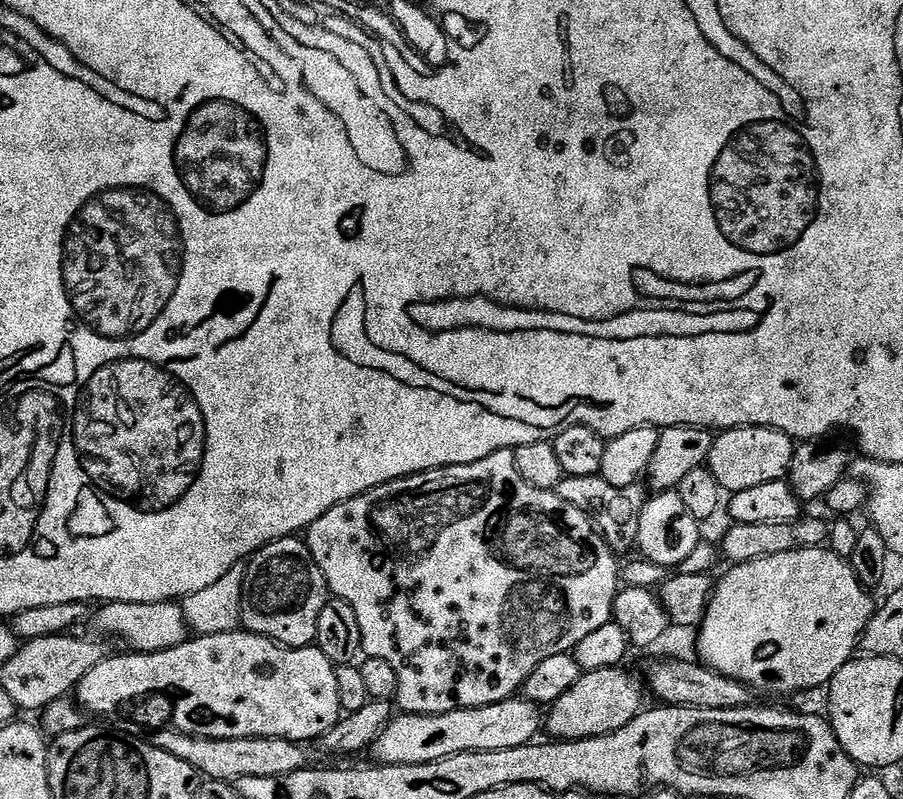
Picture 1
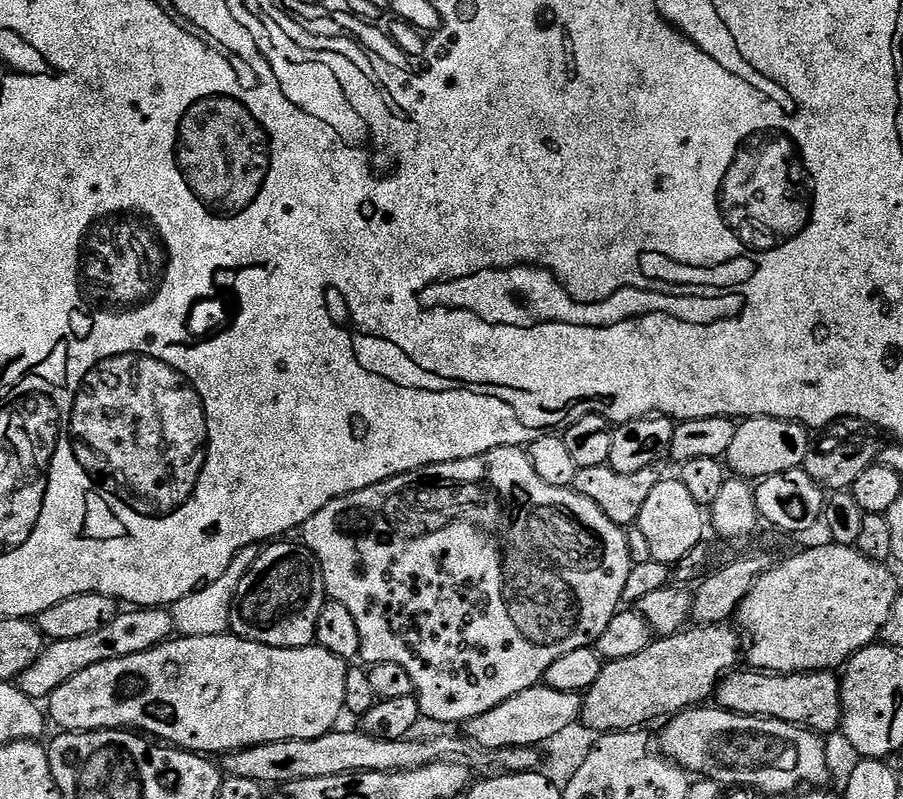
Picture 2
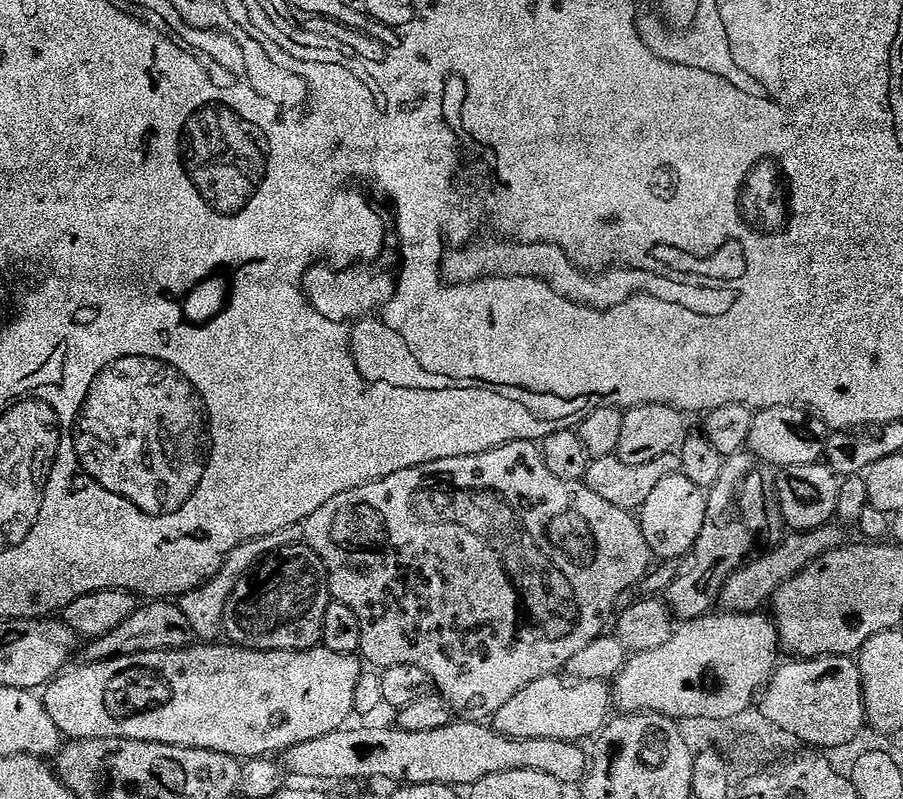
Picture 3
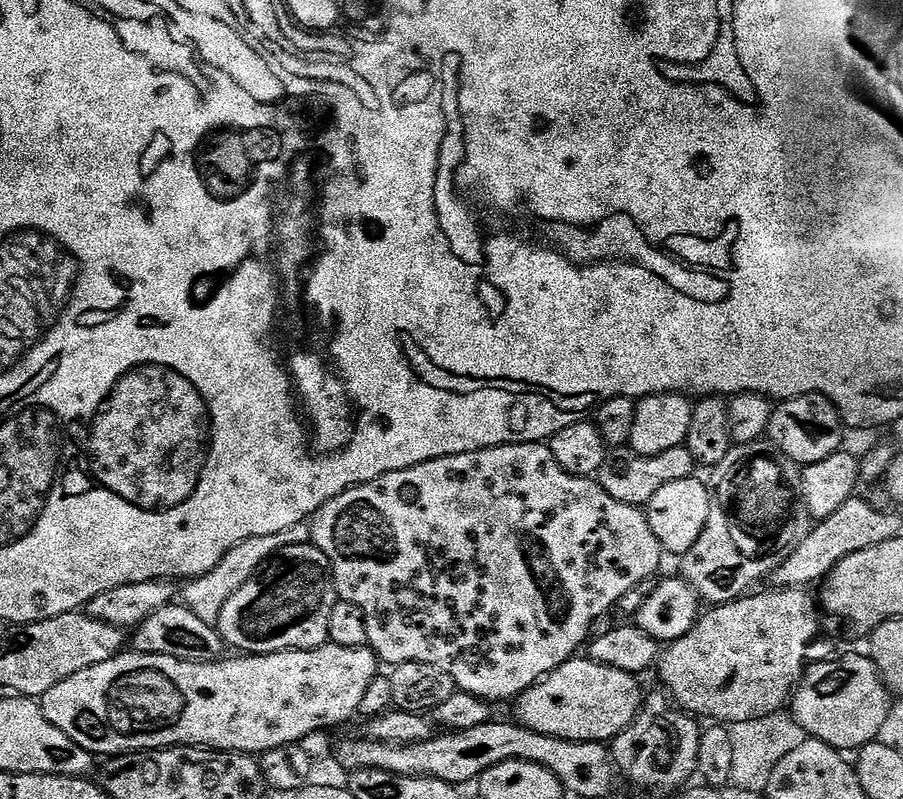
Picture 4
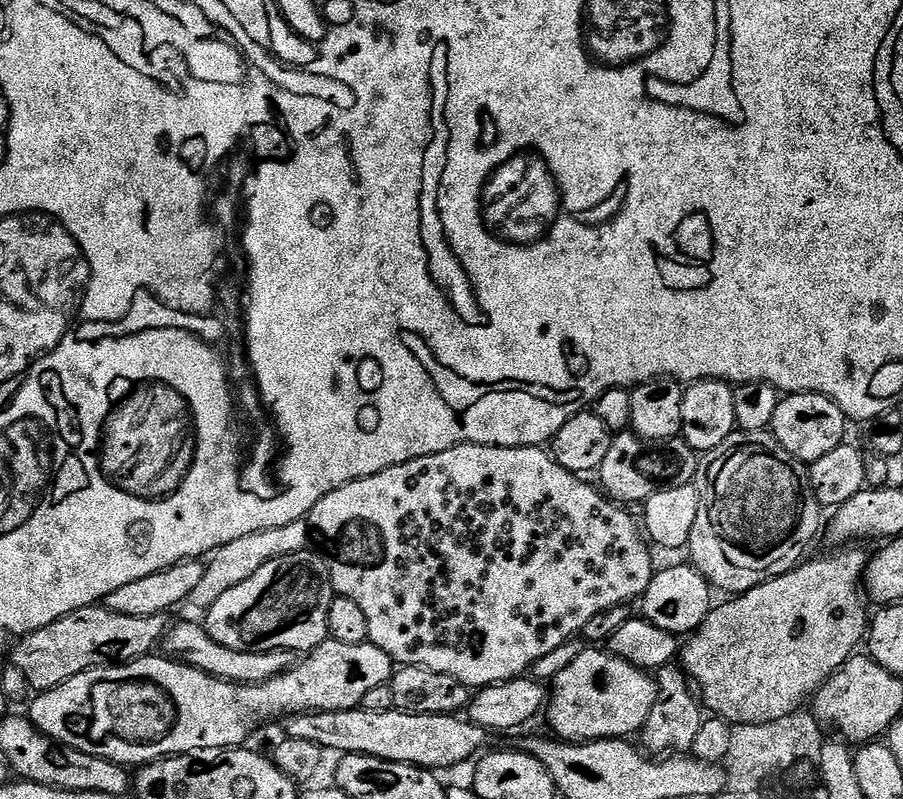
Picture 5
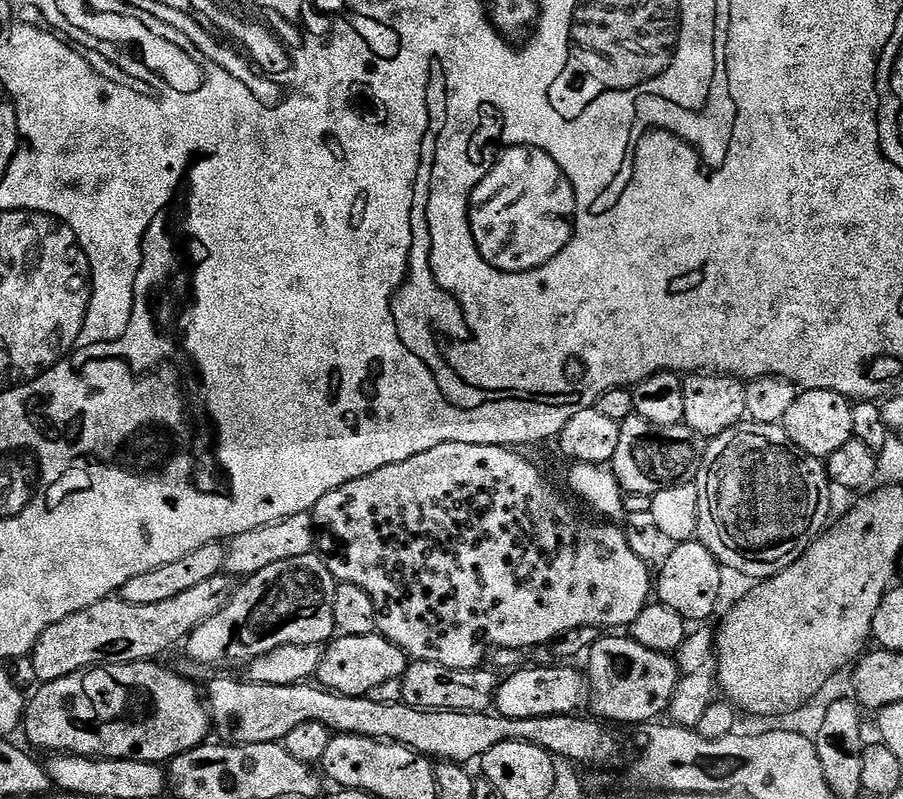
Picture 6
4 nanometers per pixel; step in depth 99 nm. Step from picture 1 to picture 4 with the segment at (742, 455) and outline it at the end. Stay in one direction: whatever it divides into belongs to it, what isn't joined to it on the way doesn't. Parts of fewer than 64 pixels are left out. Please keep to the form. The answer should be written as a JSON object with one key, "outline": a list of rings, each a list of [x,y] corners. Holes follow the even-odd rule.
{"outline":[[[796,396],[793,400],[777,403],[773,407],[766,440],[777,448],[775,451],[781,457],[789,456],[797,466],[803,466],[822,462],[841,451],[840,428],[842,429],[842,421],[831,404],[812,396]]]}

